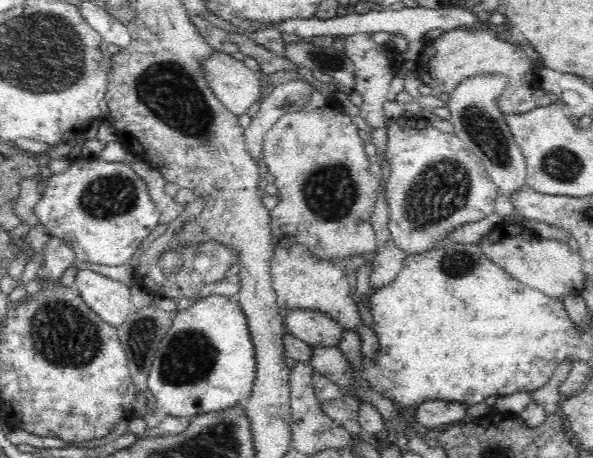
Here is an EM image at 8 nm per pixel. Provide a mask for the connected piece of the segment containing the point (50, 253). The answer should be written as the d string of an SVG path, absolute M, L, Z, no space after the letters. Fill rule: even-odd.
M51 236L46 244L45 256L42 266L46 268L47 273L39 280L58 285L66 269L72 267L76 262L75 253L71 245L64 239Z

